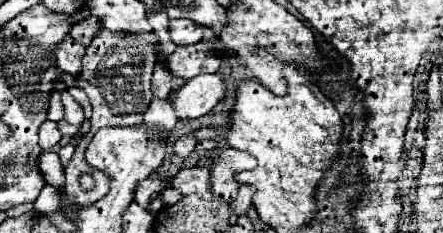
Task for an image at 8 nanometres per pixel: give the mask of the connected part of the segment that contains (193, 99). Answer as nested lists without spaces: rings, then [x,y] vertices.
[[[201,74],[191,78],[175,96],[171,96],[173,110],[179,118],[199,118],[225,96],[225,80],[221,74]]]

